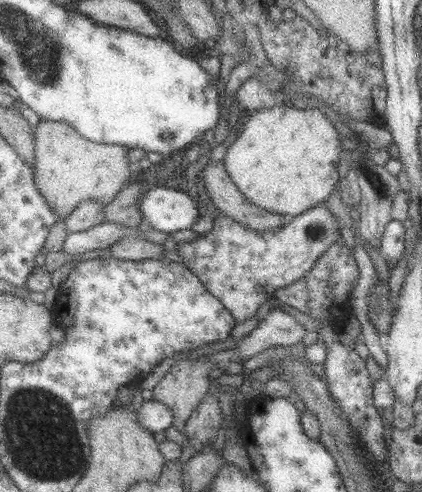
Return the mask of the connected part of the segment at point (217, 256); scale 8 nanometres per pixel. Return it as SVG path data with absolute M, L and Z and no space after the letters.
M328 207L306 210L276 232L256 232L223 213L213 216L214 228L198 233L192 242L178 244L182 265L213 294L236 322L246 322L257 314L258 308L275 298L275 292L302 279L314 268L320 255L340 240L343 224Z

